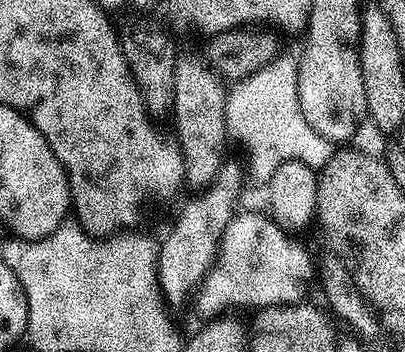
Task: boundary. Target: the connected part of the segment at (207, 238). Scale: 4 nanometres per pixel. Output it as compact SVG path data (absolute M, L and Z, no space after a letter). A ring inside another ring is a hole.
M224 163L218 175L206 188L184 206L167 232L159 250L159 290L168 305L183 304L208 279L217 263L223 236L233 217L237 215L235 203L243 188L243 172L235 164Z

